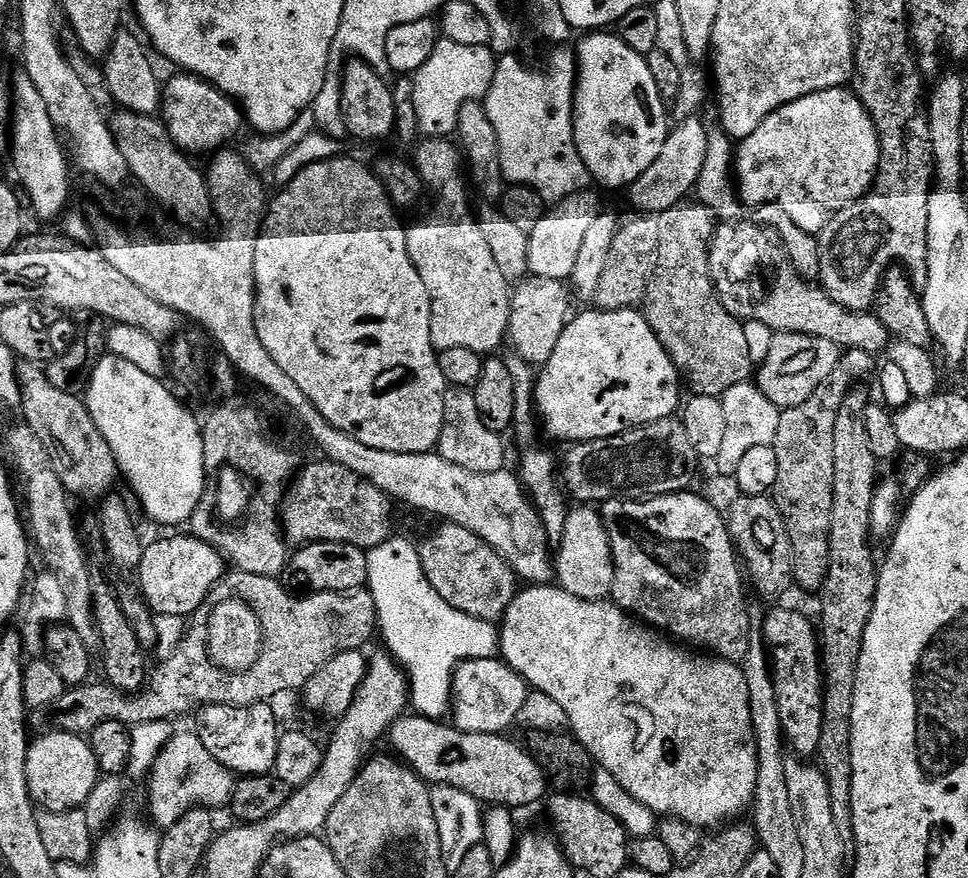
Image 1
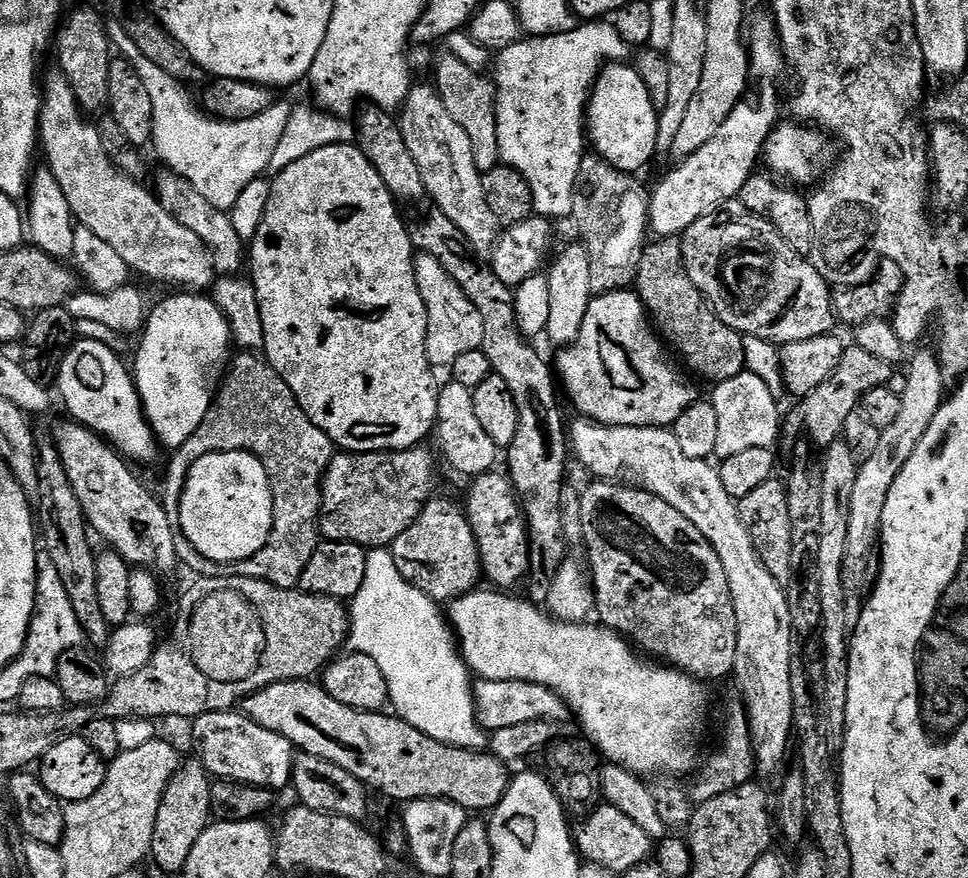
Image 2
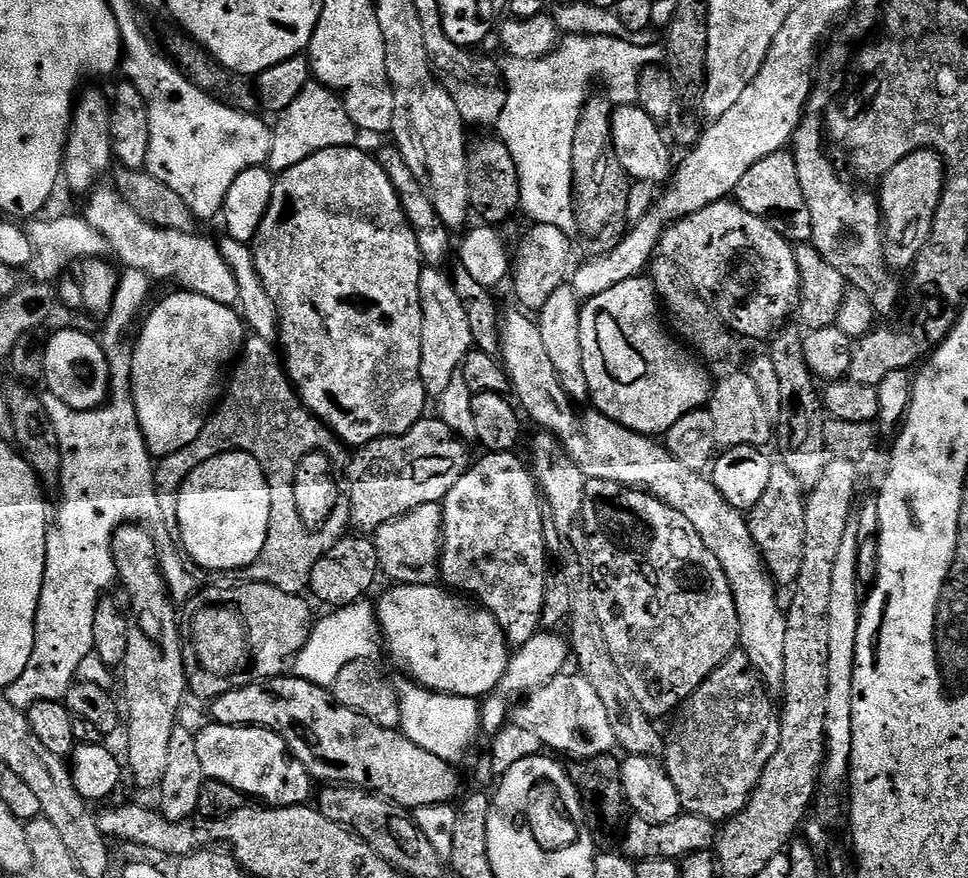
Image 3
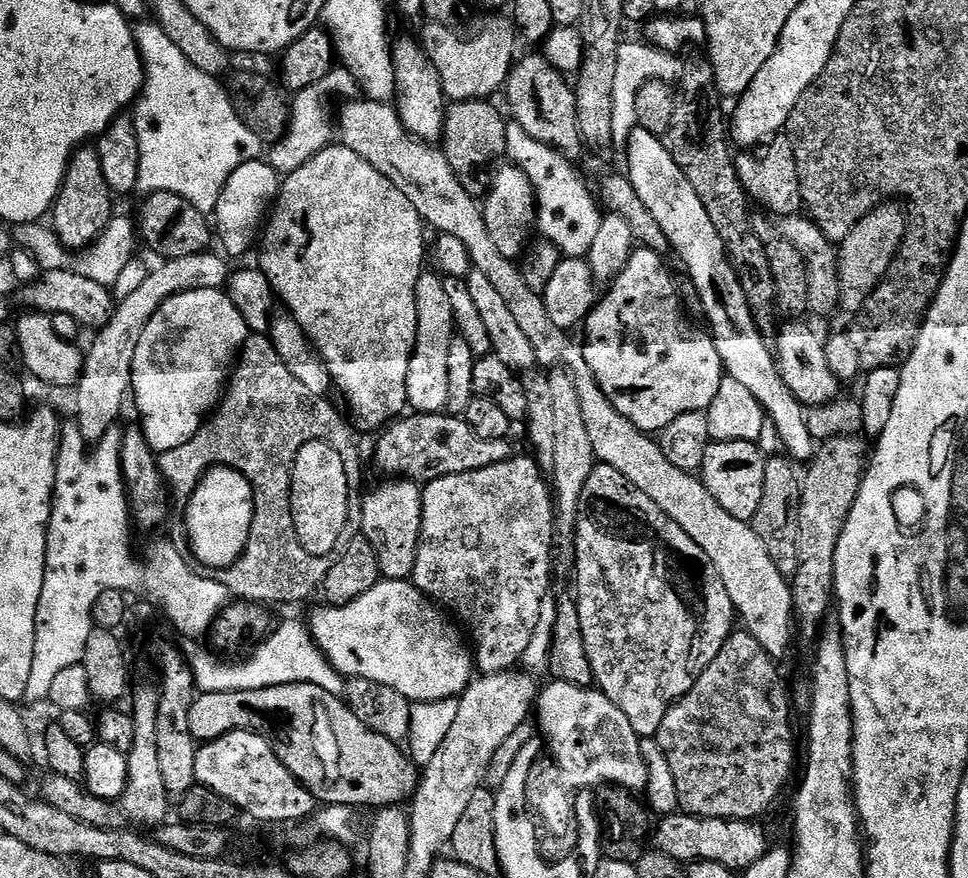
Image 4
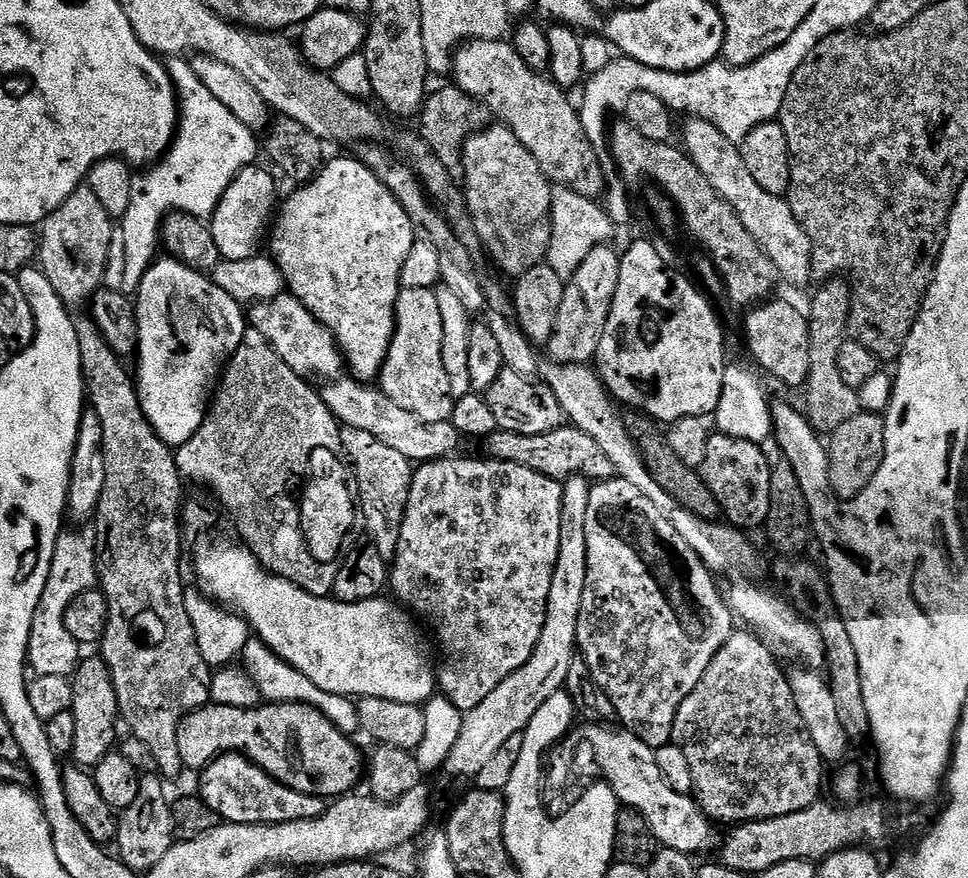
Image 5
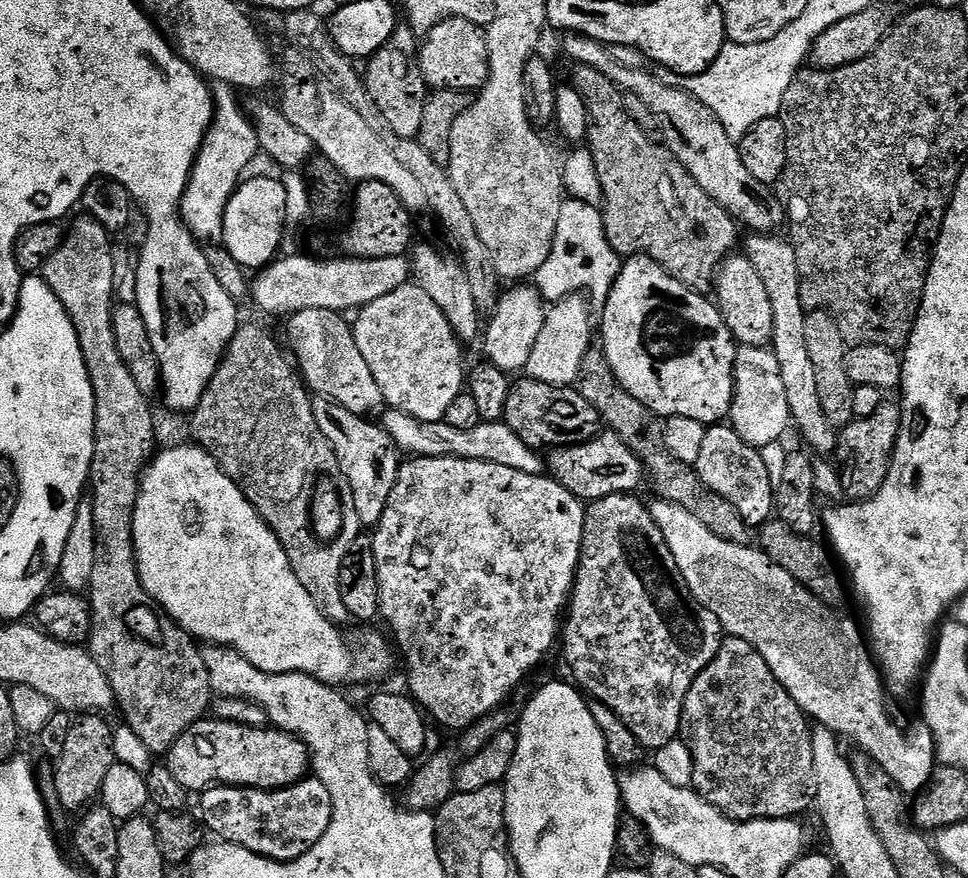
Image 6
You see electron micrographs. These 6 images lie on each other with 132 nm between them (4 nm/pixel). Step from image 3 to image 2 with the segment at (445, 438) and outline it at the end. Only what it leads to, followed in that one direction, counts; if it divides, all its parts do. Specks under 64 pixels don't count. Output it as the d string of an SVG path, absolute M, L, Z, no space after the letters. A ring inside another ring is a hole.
M427 447L404 448L400 452L346 452L337 451L333 455L330 466L324 471L323 483L323 511L320 517L320 535L325 541L345 540L356 544L359 548L371 550L374 548L388 548L410 525L420 516L420 511L428 503L432 492L432 475L436 472L436 460L427 452Z

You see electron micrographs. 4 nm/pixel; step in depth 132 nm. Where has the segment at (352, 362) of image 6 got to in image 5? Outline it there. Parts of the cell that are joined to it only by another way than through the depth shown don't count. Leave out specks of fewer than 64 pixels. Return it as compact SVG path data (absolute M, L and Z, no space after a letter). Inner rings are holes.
M283 292L264 304L253 303L246 314L249 327L258 330L275 352L295 373L305 378L337 379L344 370L343 356L330 330L324 326L289 292Z

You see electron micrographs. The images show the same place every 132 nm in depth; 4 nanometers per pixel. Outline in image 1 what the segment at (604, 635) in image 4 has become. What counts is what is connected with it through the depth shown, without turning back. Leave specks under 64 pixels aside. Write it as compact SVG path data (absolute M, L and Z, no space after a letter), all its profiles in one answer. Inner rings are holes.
M685 490L674 492L671 496L605 500L599 505L599 516L612 545L615 568L610 596L617 608L624 609L661 633L677 641L685 640L680 641L685 645L697 644L700 647L697 649L707 650L721 660L740 662L748 653L750 633L748 616L744 613L744 588L740 585L742 568L738 563L738 553L721 509L719 512L710 501L694 493Z

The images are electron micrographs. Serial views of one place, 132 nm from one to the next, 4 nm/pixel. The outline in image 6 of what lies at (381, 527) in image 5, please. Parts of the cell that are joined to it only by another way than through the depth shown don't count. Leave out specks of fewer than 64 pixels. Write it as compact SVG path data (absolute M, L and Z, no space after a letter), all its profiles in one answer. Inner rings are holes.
M313 395L312 409L318 430L322 430L332 445L335 467L340 467L340 472L352 491L350 507L358 510L358 518L365 529L375 529L386 510L386 502L390 502L390 490L394 490L394 482L400 473L401 453L390 434L384 432L379 423L371 424L359 411L351 412L351 407L336 404L325 396Z

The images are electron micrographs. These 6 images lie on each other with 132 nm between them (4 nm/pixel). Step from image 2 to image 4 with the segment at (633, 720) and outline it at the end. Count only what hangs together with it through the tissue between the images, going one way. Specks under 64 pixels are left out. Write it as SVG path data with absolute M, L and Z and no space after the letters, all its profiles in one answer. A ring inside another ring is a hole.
M381 578L373 588L366 590L366 594L362 594L362 598L349 604L323 607L312 616L311 636L333 670L344 678L368 679L393 688L398 695L404 695L408 701L417 704L459 698L474 680L474 656L461 629L423 592L419 592L411 579Z

